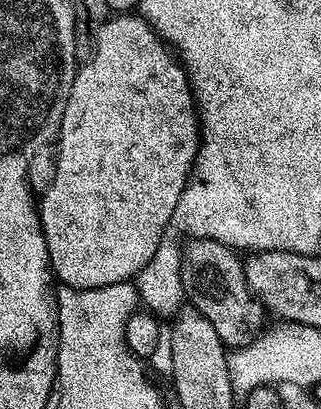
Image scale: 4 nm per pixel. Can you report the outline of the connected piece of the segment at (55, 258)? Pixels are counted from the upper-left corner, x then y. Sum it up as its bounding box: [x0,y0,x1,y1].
[38,16,200,290]

